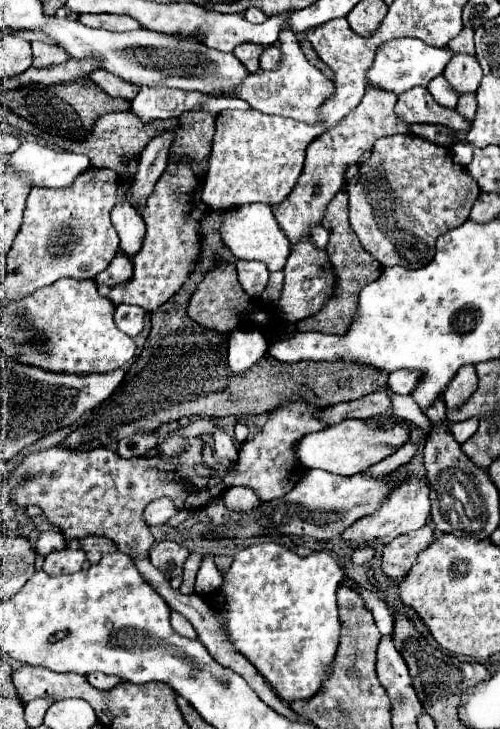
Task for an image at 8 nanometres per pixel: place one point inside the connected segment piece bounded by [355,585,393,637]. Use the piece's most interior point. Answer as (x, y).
(383, 617)

